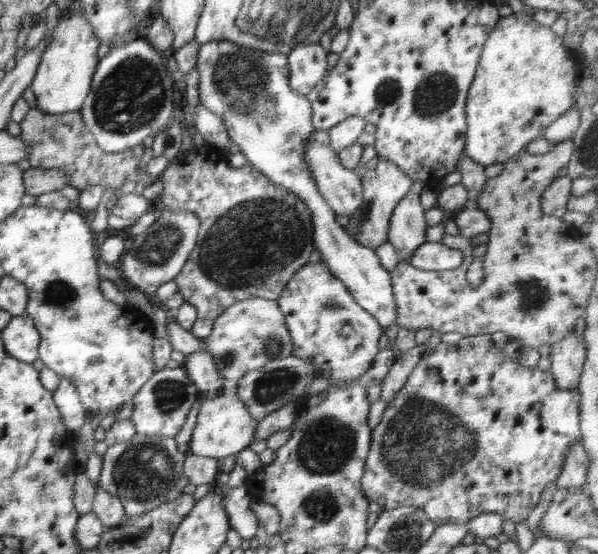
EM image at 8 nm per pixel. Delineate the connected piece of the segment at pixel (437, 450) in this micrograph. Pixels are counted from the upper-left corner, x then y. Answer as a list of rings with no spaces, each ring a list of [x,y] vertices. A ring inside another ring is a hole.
[[[491,335],[466,336],[457,344],[443,343],[426,350],[407,379],[408,382],[398,394],[387,402],[380,422],[372,429],[370,448],[365,460],[366,468],[361,478],[363,495],[369,502],[377,502],[382,510],[408,505],[420,507],[428,520],[436,526],[446,523],[462,524],[487,512],[509,515],[512,520],[522,522],[538,504],[544,487],[558,478],[565,463],[566,453],[573,442],[581,439],[581,394],[578,389],[560,390],[550,371],[540,370],[537,366],[523,367],[518,361],[508,360],[493,343]]]

